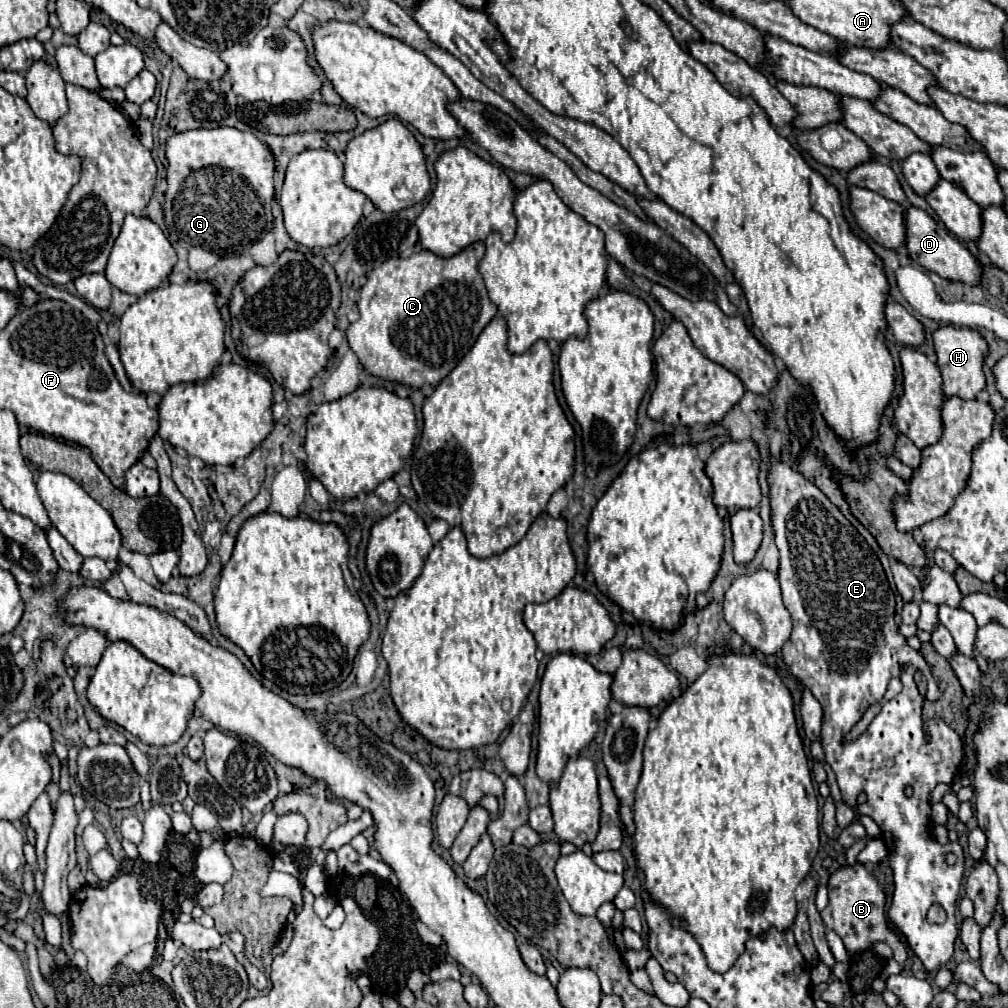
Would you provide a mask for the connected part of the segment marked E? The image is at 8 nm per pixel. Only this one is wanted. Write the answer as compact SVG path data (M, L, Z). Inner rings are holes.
M778 461L778 463L770 469L768 483L770 483L770 505L772 505L772 511L774 511L774 521L772 521L772 525L774 525L774 531L776 531L776 547L780 549L778 579L780 579L780 587L782 587L784 605L786 605L786 609L790 611L790 615L792 615L792 619L794 619L794 631L792 631L790 639L788 639L788 641L784 643L784 647L782 647L784 663L788 665L790 673L792 673L796 679L800 679L802 685L808 687L808 689L812 691L812 695L814 695L814 697L822 703L822 707L824 707L822 747L824 747L824 753L826 753L826 763L828 763L828 765L834 769L834 773L836 773L838 787L840 787L840 791L842 791L842 799L844 799L848 805L854 805L854 803L856 803L856 797L866 789L866 797L868 797L868 799L866 799L866 803L858 805L858 811L864 813L864 815L870 815L870 817L876 821L876 825L880 827L880 831L882 831L880 837L882 837L882 841L886 843L886 849L888 849L888 855L890 855L890 869L892 869L892 875L894 875L894 895L892 895L890 909L888 909L888 919L892 921L894 927L898 927L898 929L902 931L902 935L906 937L910 949L920 957L920 961L924 963L926 971L934 971L934 969L946 965L946 963L950 961L952 953L954 953L954 941L956 941L956 937L958 937L958 925L956 925L956 915L954 915L954 913L956 913L956 901L958 901L958 893L960 893L960 883L962 883L962 877L964 877L964 853L962 853L960 847L956 847L956 849L958 849L958 851L954 851L954 853L958 853L956 863L954 863L954 865L948 865L948 863L946 863L946 853L950 853L952 849L950 849L950 847L942 847L942 845L932 837L932 833L930 833L930 825L932 825L930 811L932 811L932 807L930 807L928 797L930 797L932 789L934 789L938 783L942 783L942 781L944 781L944 783L952 783L954 775L958 773L958 765L960 765L960 761L962 761L962 741L960 741L958 733L956 733L950 725L946 725L946 723L940 723L940 735L934 735L934 733L930 735L930 733L926 731L926 723L924 723L924 717L922 717L924 695L920 695L920 691L918 691L918 687L916 687L916 681L914 681L914 665L912 665L914 659L922 659L922 655L920 655L918 651L910 649L910 645L906 643L906 637L898 631L898 625L896 625L896 621L894 621L894 613L896 613L894 591L890 589L890 583L888 583L888 579L886 579L886 573L884 573L884 569L882 569L882 565L880 565L876 553L872 551L872 547L866 543L866 539L864 539L864 537L854 529L854 525L840 513L840 509L838 509L836 505L832 505L832 503L828 501L828 497L826 497L824 493L820 493L820 489L816 489L816 485L812 485L806 477L800 477L800 473L792 473L792 469L788 469L788 465L784 465L782 461ZM892 677L898 677L898 679L902 681L902 687L904 687L904 689L902 689L894 699L884 701L884 693L886 693L886 687L888 687L888 683L890 683ZM874 703L882 703L882 707L880 707L880 713L878 713L878 715L872 719L872 723L868 725L868 729L866 729L852 745L842 745L840 739L862 719L862 715L866 713L866 709L868 709L870 705L874 705ZM908 785L912 787L912 795L910 795L910 797L904 793L904 789L906 789ZM934 903L942 905L944 911L946 911L946 923L942 923L942 925L930 925L930 923L926 921L926 913L928 913L928 909L930 909Z

